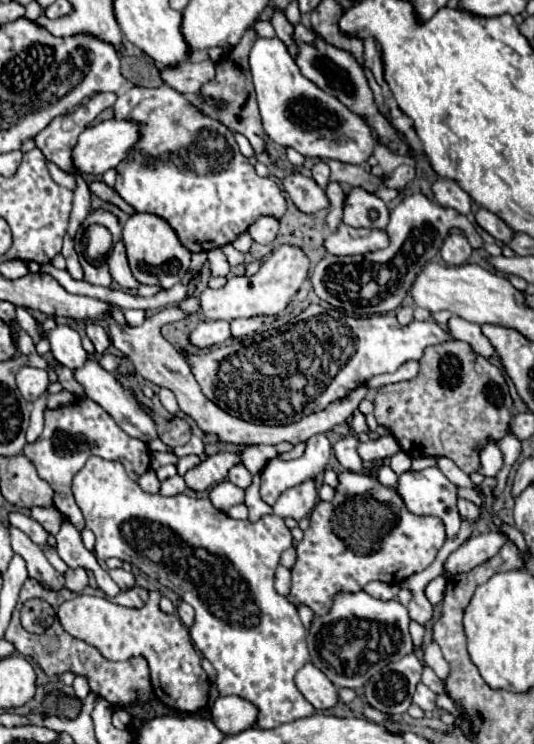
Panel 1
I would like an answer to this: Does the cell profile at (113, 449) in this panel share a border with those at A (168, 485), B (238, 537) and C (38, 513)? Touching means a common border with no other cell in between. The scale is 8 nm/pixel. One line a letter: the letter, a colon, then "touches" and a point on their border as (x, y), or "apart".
A: apart
B: touches (82, 468)
C: touches (55, 508)

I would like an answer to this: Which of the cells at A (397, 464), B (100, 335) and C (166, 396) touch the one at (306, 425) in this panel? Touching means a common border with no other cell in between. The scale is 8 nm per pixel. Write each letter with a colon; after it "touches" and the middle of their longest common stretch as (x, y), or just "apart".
A: apart
B: touches (109, 337)
C: touches (174, 395)

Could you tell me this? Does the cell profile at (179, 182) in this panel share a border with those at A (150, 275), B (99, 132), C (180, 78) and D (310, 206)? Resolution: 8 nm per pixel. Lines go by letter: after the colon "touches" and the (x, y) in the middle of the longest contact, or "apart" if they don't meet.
A: touches (170, 226)
B: touches (137, 142)
C: touches (177, 90)
D: touches (283, 191)

